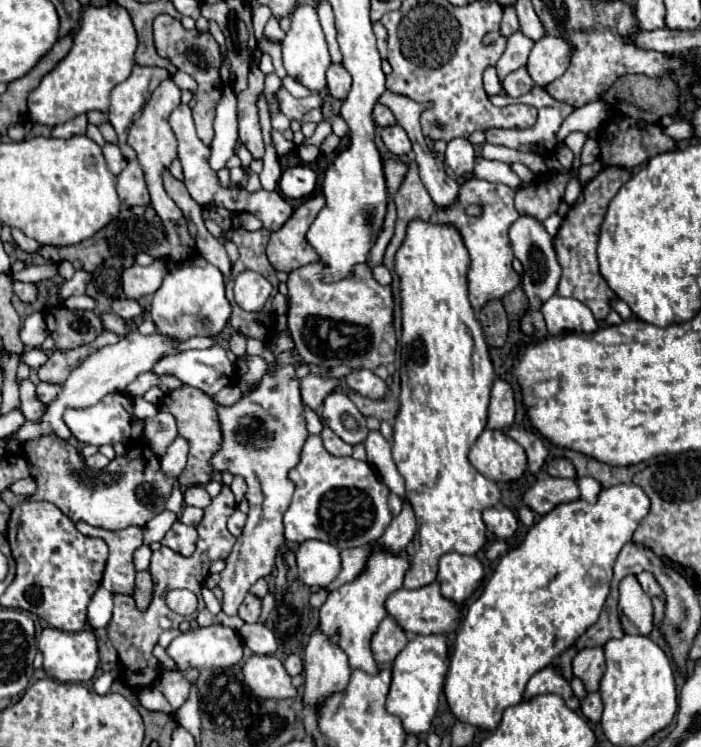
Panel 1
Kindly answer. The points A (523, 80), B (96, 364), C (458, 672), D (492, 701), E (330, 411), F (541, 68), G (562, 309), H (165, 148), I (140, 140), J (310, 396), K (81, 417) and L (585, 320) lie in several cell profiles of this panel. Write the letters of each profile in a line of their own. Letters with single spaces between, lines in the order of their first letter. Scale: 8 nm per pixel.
A
B
C D
E
F
G L
H I
J
K

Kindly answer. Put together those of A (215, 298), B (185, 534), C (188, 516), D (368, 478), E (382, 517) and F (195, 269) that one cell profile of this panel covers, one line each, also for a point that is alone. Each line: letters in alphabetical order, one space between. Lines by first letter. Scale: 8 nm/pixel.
A F
B
C
D E

